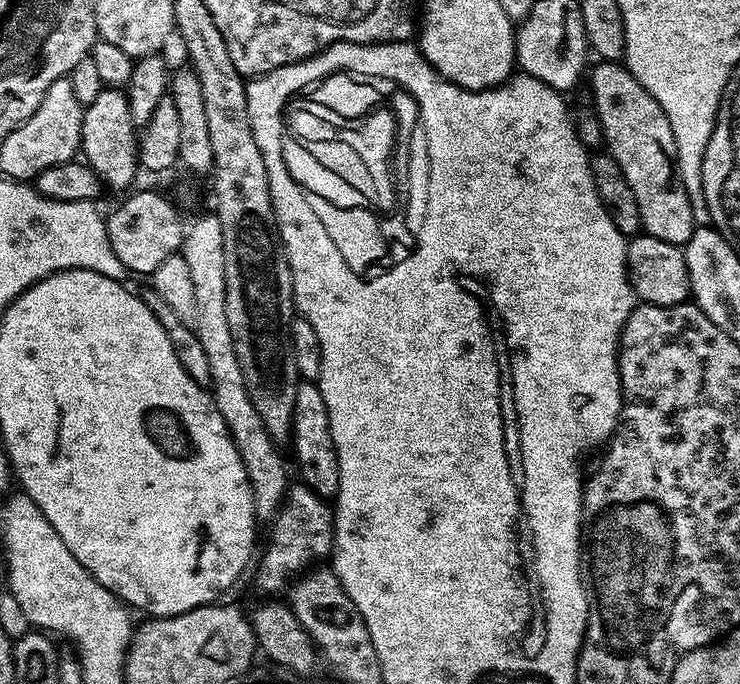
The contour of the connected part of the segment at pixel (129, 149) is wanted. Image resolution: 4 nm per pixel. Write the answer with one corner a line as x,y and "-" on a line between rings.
105,87
104,92
85,107
80,152
105,189
113,188
119,194
124,194
133,187
131,184
135,182
138,173
137,132
130,118
128,97
121,89

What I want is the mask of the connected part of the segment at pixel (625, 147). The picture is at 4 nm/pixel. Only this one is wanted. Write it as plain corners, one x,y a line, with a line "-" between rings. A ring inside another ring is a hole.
593,63
590,68
590,80
591,76
592,101
590,104
602,126
604,135
602,144
607,155
612,156
614,162
618,162
618,166
622,166
622,174
626,174
626,182
630,182
630,190
634,190
634,198
638,198
641,229
647,235
662,238
662,242
681,246
687,244
688,239
692,237
696,219
692,213
684,178
678,170
676,135
674,130
670,130
670,118
666,118
662,106
658,106
658,102
654,102
654,98
642,87
638,78
634,78
634,74
630,74
630,70
623,63

